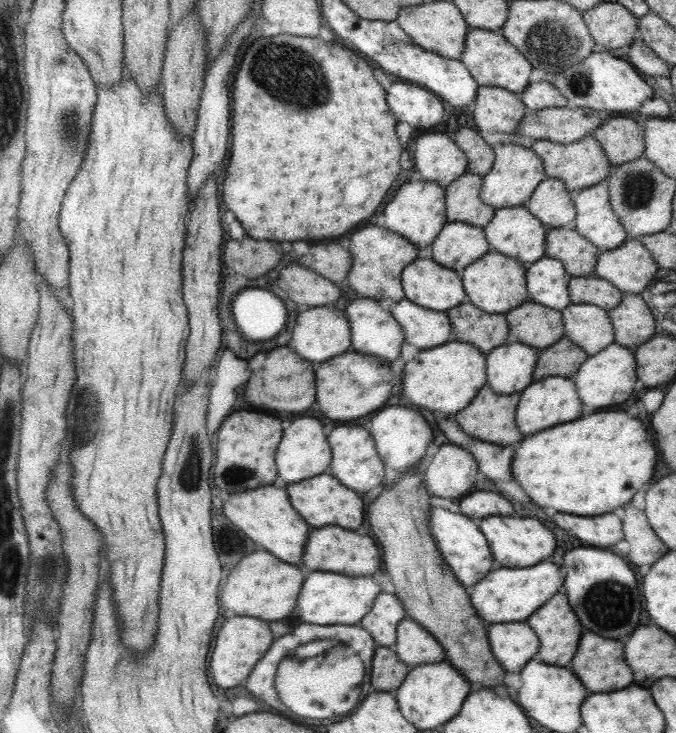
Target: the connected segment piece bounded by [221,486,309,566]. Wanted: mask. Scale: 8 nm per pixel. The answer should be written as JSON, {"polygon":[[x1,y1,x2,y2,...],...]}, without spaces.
{"polygon":[[259,486,255,490,247,490,241,494,231,494,223,504,222,512,231,524,241,530,253,544,259,544,263,550,287,562,287,564,301,564,303,544,307,542,309,526,303,518,291,508,285,490,275,486]]}

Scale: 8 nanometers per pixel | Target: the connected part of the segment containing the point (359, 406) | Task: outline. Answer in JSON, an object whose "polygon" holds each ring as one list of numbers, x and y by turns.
{"polygon":[[347,350,317,366,315,402,319,404,321,414,331,420,351,420,381,408,391,396,391,388,393,388,389,368,391,364,387,360,353,350]]}

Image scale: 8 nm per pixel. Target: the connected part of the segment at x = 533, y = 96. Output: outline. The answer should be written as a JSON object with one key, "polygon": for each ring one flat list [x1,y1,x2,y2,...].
{"polygon":[[545,80,529,83,519,97,525,108,532,111,569,105,568,100,553,86,553,83]]}

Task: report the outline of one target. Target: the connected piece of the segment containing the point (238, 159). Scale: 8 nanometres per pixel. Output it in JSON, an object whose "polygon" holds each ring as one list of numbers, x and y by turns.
{"polygon":[[279,33,275,36,257,37,249,44,245,56,234,75,233,92,231,92,231,150,227,162,227,176,223,178,222,198,225,206,235,214,235,218,245,228,245,234,251,238,263,240,319,240,341,236,347,230,355,228,361,220,367,220,381,198,387,194,391,182,399,174,399,154,401,146,395,136,395,118,385,104,385,90,373,80,369,64,353,54,351,50,323,42,321,38,307,36,289,36]]}

